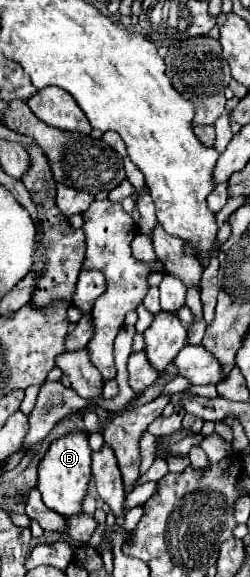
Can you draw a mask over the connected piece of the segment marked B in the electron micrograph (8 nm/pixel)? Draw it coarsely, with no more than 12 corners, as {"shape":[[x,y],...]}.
{"shape":[[85,431],[51,443],[39,461],[43,503],[81,513],[91,479]]}

